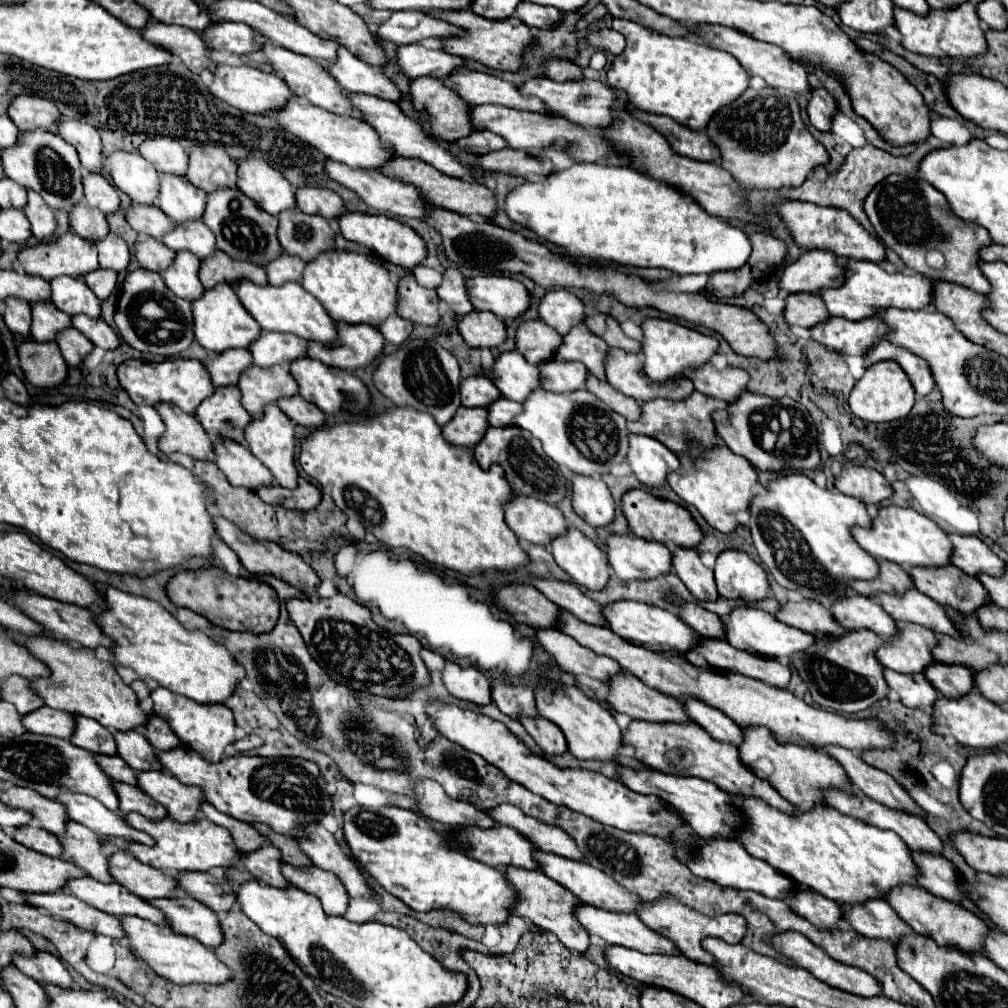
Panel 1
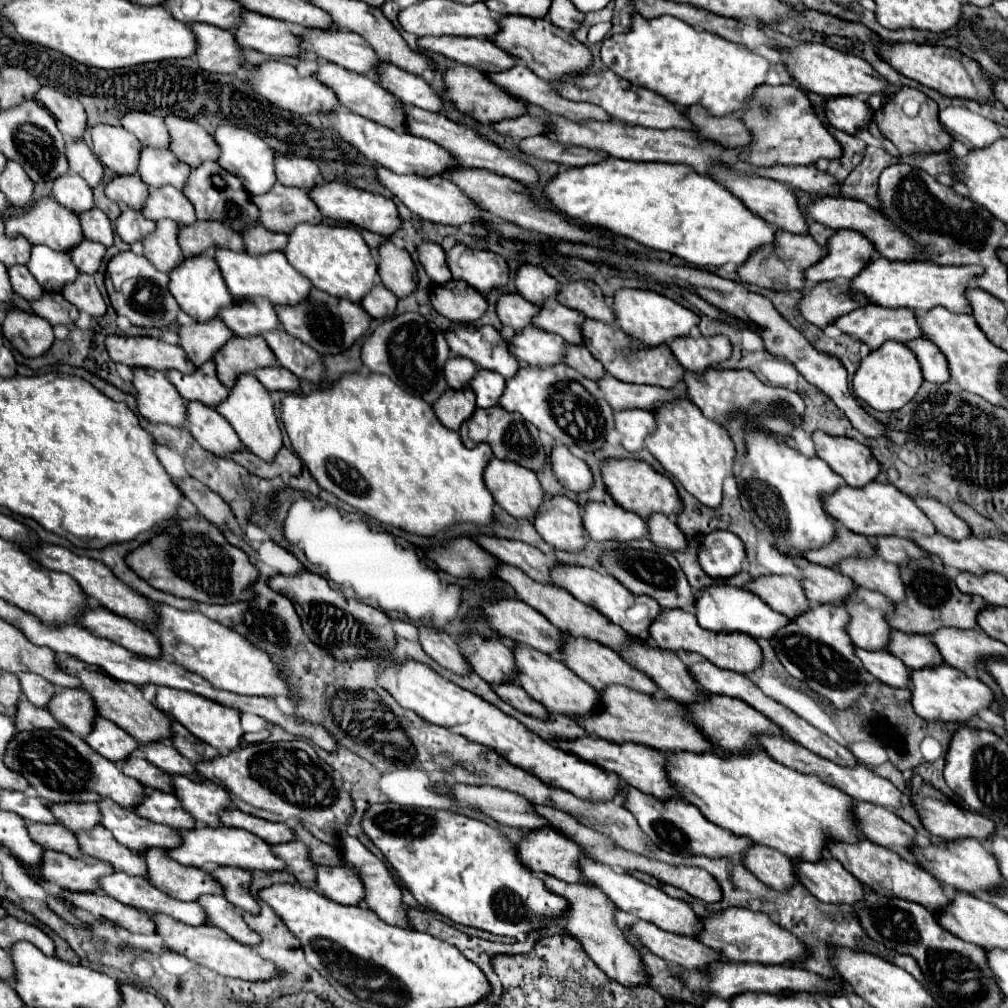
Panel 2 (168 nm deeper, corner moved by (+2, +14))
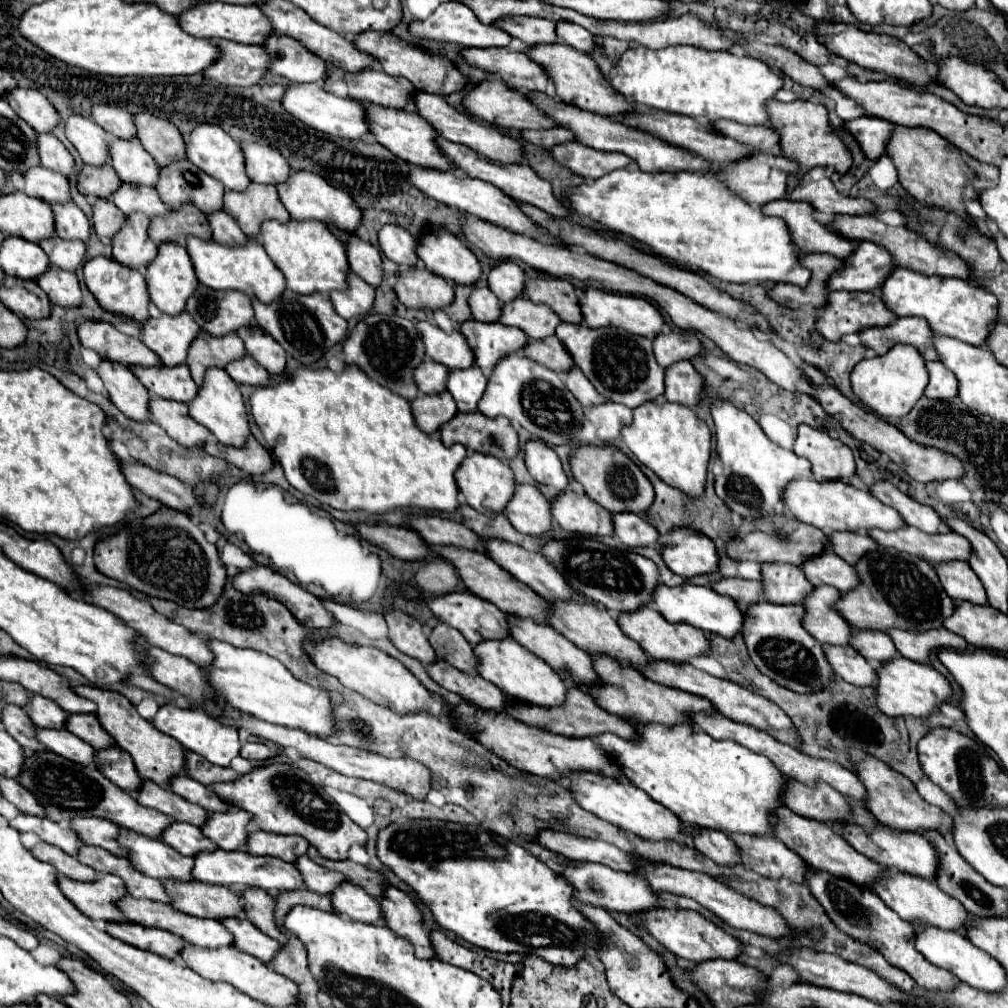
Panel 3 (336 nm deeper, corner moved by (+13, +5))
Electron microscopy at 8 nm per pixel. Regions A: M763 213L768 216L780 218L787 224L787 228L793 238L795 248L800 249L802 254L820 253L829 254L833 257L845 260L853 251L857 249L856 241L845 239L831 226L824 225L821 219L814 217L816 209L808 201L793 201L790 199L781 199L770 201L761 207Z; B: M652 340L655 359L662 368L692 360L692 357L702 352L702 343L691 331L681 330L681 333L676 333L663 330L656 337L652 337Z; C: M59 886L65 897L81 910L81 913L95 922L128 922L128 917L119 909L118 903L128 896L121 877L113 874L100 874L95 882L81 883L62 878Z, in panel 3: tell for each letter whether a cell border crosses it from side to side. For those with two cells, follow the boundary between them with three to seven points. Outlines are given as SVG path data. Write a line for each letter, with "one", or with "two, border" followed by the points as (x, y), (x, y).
A: one
B: one
C: one

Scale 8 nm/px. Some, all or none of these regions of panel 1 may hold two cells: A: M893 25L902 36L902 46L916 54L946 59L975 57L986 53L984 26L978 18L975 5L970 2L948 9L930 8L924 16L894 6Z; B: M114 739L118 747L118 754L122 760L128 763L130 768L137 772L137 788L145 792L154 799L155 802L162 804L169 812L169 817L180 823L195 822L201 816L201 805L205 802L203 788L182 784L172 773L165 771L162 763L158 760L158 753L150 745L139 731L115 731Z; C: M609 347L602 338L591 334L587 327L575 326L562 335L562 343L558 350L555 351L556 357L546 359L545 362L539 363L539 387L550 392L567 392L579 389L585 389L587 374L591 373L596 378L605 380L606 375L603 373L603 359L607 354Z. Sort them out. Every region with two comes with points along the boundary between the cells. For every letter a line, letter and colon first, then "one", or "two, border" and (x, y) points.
A: one
B: two, border (164, 771), (152, 769), (137, 772)
C: two, border (556, 357), (579, 361), (589, 372)

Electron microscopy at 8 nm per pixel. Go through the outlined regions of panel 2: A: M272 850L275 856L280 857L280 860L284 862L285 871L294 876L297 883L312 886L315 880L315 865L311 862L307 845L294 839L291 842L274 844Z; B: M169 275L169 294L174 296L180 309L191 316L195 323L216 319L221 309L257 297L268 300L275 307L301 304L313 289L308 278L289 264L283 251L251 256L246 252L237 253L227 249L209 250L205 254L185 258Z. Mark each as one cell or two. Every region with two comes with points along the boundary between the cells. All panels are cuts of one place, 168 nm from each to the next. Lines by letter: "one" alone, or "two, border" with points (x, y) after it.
A: one
B: two, border (213, 251), (220, 275), (224, 280), (227, 290), (237, 301)

